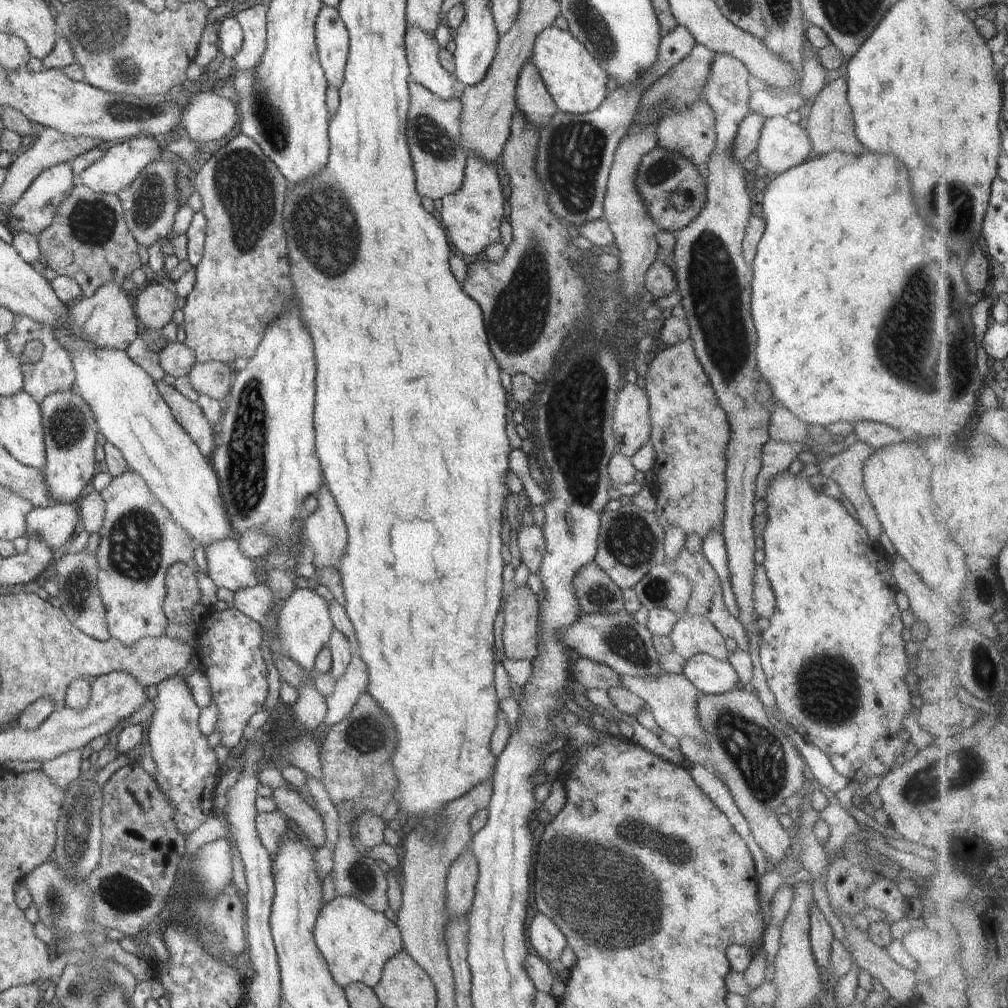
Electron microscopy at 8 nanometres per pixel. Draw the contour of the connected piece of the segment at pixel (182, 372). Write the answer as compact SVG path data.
M168 343L158 354L162 370L174 378L188 376L196 364L195 352L184 343Z

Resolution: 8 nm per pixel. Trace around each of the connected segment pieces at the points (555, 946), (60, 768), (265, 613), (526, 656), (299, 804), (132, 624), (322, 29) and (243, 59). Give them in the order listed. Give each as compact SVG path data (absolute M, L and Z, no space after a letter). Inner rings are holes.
M536 914L527 929L530 944L547 964L560 958L567 940L558 925L544 914Z
M81 750L67 752L54 760L43 763L41 770L54 786L66 791L69 784L78 779L81 774L81 753Z
M255 584L253 587L241 588L233 592L233 604L240 612L255 620L262 627L268 622L271 614L273 598L265 584Z
M527 584L507 596L502 607L505 625L502 632L502 648L505 658L530 660L537 655L539 604Z
M288 787L275 788L270 798L274 800L277 808L281 812L284 812L288 819L290 818L290 820L296 822L303 834L306 834L307 838L312 841L314 847L324 846L326 842L326 833L320 814L311 806L307 805L305 800L294 789L289 789Z
M132 470L113 477L112 482L100 494L105 502L105 517L99 530L100 545L94 553L99 564L97 585L105 608L109 633L129 647L144 637L164 637L169 624L163 611L167 593L165 576L174 563L193 565L195 540L176 524L168 509L152 494L144 479Z
M324 5L317 16L315 39L319 61L330 86L339 89L349 55L349 32L337 9Z
M258 3L238 12L235 19L243 30L243 47L233 58L236 70L251 71L261 59L267 43L267 7Z

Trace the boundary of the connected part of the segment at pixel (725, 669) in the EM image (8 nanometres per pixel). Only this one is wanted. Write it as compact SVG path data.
M698 653L689 658L682 674L699 690L700 694L721 695L736 687L738 676L728 661Z

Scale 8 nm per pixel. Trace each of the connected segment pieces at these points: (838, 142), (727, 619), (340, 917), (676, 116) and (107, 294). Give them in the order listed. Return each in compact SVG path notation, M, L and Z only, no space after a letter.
M839 77L826 83L812 103L807 126L807 135L812 143L814 155L825 155L832 151L842 151L851 155L864 152L862 143L857 139L853 112L847 95L847 80Z
M684 547L675 562L671 562L671 564L680 574L683 574L690 581L692 587L692 594L687 604L686 615L706 617L724 638L733 638L738 648L747 650L748 638L742 623L735 616L732 616L726 608L725 602L723 601L721 580L703 553L691 553Z
M338 895L319 910L313 935L333 979L342 988L350 983L364 983L374 988L380 982L384 963L403 950L397 924L350 895Z
M704 100L696 101L691 107L675 109L672 113L664 115L656 126L657 146L683 156L700 170L702 165L709 162L711 154L715 151L715 124L715 112L710 105Z
M117 282L101 286L91 297L85 297L69 308L75 331L99 347L126 351L139 337L140 322L135 314L134 300Z

